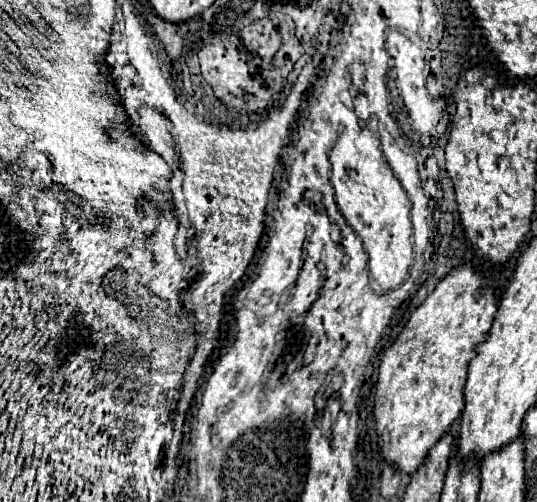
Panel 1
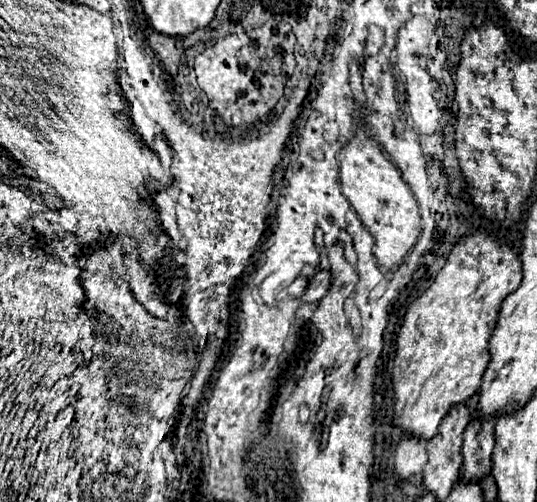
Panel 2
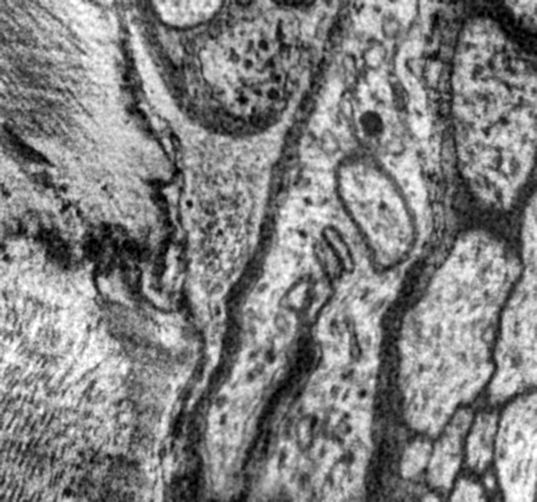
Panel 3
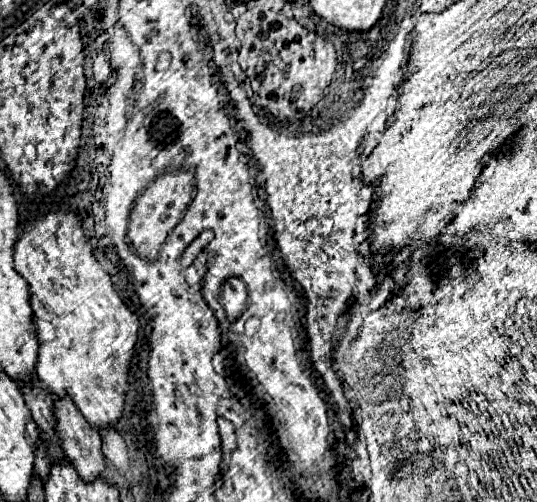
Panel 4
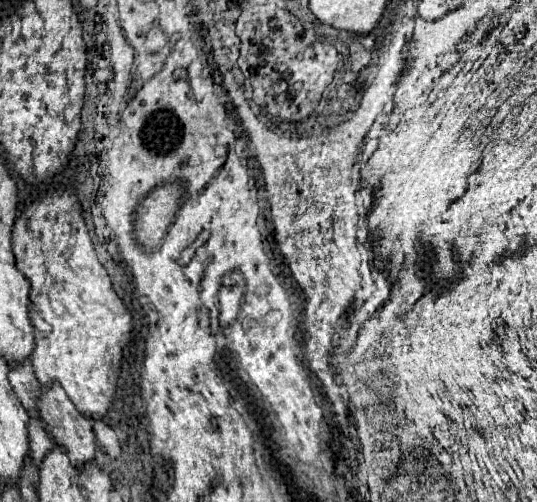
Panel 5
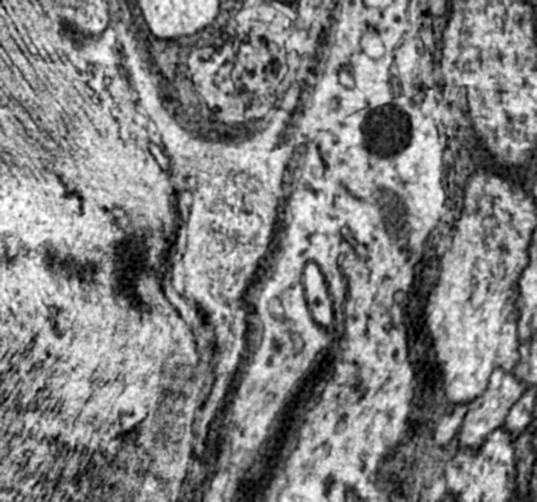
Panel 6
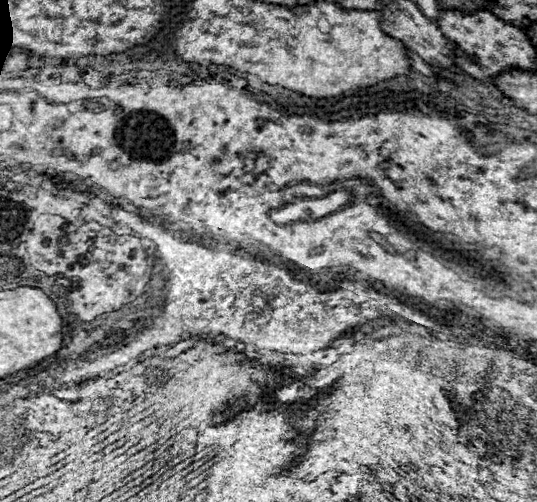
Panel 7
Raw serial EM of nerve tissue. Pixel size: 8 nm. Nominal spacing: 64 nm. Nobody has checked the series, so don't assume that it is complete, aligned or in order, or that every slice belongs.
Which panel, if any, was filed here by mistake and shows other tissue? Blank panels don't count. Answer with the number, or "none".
none

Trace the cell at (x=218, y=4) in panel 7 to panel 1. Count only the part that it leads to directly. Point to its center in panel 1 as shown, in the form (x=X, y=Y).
(x=419, y=389)

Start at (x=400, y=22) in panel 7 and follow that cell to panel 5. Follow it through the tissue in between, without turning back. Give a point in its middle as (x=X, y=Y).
(x=71, y=430)

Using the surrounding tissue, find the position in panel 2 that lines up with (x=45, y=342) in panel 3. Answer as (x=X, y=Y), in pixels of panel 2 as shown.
(x=41, y=352)

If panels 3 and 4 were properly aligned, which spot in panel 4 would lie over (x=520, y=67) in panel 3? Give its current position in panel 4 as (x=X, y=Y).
(x=16, y=67)

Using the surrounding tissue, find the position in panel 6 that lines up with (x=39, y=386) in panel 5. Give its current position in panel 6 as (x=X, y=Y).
(x=508, y=382)

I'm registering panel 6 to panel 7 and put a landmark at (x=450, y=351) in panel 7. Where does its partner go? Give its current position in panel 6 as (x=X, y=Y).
(x=188, y=421)

